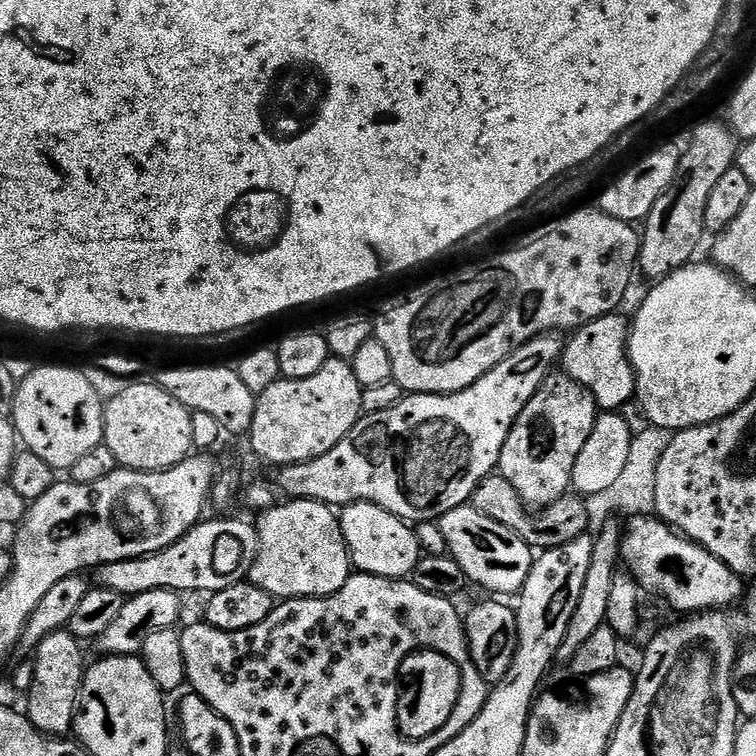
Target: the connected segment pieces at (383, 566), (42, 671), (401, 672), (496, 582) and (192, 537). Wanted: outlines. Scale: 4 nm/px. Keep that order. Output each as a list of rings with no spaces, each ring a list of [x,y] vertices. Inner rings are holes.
[[[370,503],[350,504],[339,513],[342,538],[348,547],[348,557],[357,573],[381,576],[391,580],[411,577],[416,563],[422,555],[415,531],[390,510]]]
[[[52,632],[34,649],[34,682],[26,693],[28,721],[45,736],[64,738],[73,731],[76,718],[76,701],[84,682],[86,663],[81,641],[71,632]]]
[[[426,652],[410,656],[394,676],[396,688],[396,716],[398,727],[403,729],[403,736],[417,740],[419,736],[432,737],[437,729],[454,722],[456,708],[464,694],[464,678],[458,668],[458,660],[442,652]]]
[[[471,506],[450,510],[450,514],[441,516],[438,523],[442,535],[446,537],[448,555],[454,558],[454,562],[458,562],[458,566],[462,566],[465,581],[485,584],[492,591],[489,593],[501,597],[508,596],[511,592],[512,595],[519,593],[530,574],[534,559],[534,549],[521,536],[494,522],[494,518],[478,514],[478,510]]]
[[[237,518],[208,519],[201,519],[185,536],[178,538],[178,542],[151,552],[148,556],[100,565],[94,572],[95,583],[99,587],[114,590],[125,598],[146,594],[146,590],[211,594],[226,590],[226,586],[245,583],[248,572],[256,561],[258,540],[255,527],[244,520],[236,520]]]

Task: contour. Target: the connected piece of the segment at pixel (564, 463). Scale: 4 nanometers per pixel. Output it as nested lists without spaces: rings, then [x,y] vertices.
[[[560,370],[548,375],[534,398],[526,402],[502,446],[498,472],[514,486],[529,509],[545,508],[569,495],[574,462],[578,462],[578,454],[582,454],[582,446],[594,430],[597,415],[592,395]]]

